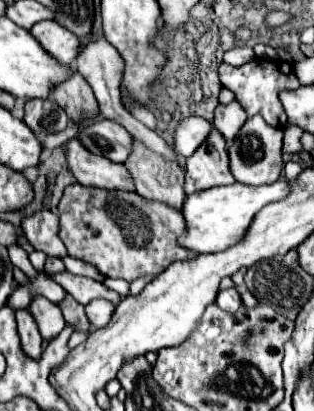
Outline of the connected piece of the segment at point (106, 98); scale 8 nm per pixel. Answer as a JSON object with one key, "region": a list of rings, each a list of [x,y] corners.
{"region":[[[98,39],[98,41],[88,41],[86,49],[76,57],[76,69],[84,75],[84,79],[90,83],[90,87],[94,89],[94,95],[98,99],[100,105],[100,113],[108,119],[114,119],[118,123],[122,123],[126,127],[126,131],[132,137],[138,137],[140,141],[144,141],[144,145],[148,145],[150,149],[156,149],[156,153],[162,153],[166,159],[176,161],[176,153],[172,151],[172,147],[166,145],[166,141],[156,135],[152,129],[148,129],[144,123],[140,123],[138,119],[134,119],[120,101],[120,81],[122,81],[122,73],[124,73],[124,59],[122,55],[106,41],[106,39]]]}

